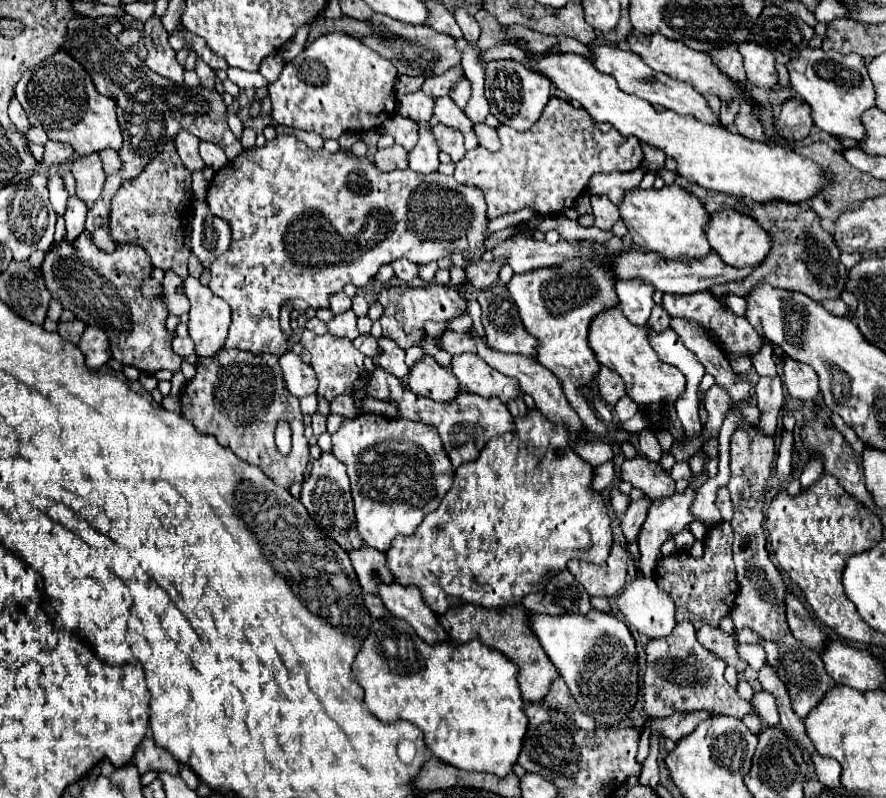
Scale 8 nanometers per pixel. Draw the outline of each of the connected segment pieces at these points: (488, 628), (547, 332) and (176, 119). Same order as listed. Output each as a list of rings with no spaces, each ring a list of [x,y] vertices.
[[[461,605],[449,609],[439,617],[441,627],[447,631],[449,639],[455,643],[467,643],[471,639],[481,639],[487,647],[503,653],[511,663],[519,669],[519,689],[527,703],[541,703],[545,691],[549,691],[549,683],[559,675],[543,647],[537,643],[537,637],[529,631],[525,607],[507,607],[507,609],[485,609],[477,605]]]
[[[613,237],[609,243],[605,243],[605,247],[605,255],[597,253],[593,255],[593,259],[573,259],[569,263],[563,263],[561,267],[519,273],[513,275],[507,285],[519,309],[525,331],[539,341],[537,361],[555,373],[555,377],[563,385],[565,397],[575,407],[585,427],[593,433],[607,433],[607,427],[595,417],[587,399],[583,399],[579,393],[579,387],[587,385],[599,371],[599,361],[595,359],[595,353],[587,343],[587,331],[593,315],[617,305],[617,295],[613,291],[615,279],[605,267],[605,259],[609,253],[621,251],[623,245],[619,237]]]
[[[89,17],[71,19],[63,51],[69,51],[69,55],[73,55],[89,71],[99,93],[111,97],[117,103],[117,115],[123,133],[123,147],[119,151],[119,159],[123,167],[121,171],[107,177],[103,193],[89,209],[85,223],[85,229],[93,235],[97,247],[101,247],[103,251],[115,251],[115,241],[109,231],[109,211],[113,195],[117,193],[117,189],[125,179],[137,177],[143,171],[143,167],[153,159],[153,155],[157,155],[161,147],[169,139],[173,139],[181,129],[191,131],[201,141],[213,141],[225,151],[229,161],[233,161],[243,151],[243,147],[227,125],[227,105],[215,89],[213,91],[203,87],[191,89],[161,79],[137,57],[133,49],[115,45],[115,35],[111,35],[105,27],[97,25],[95,19]]]

